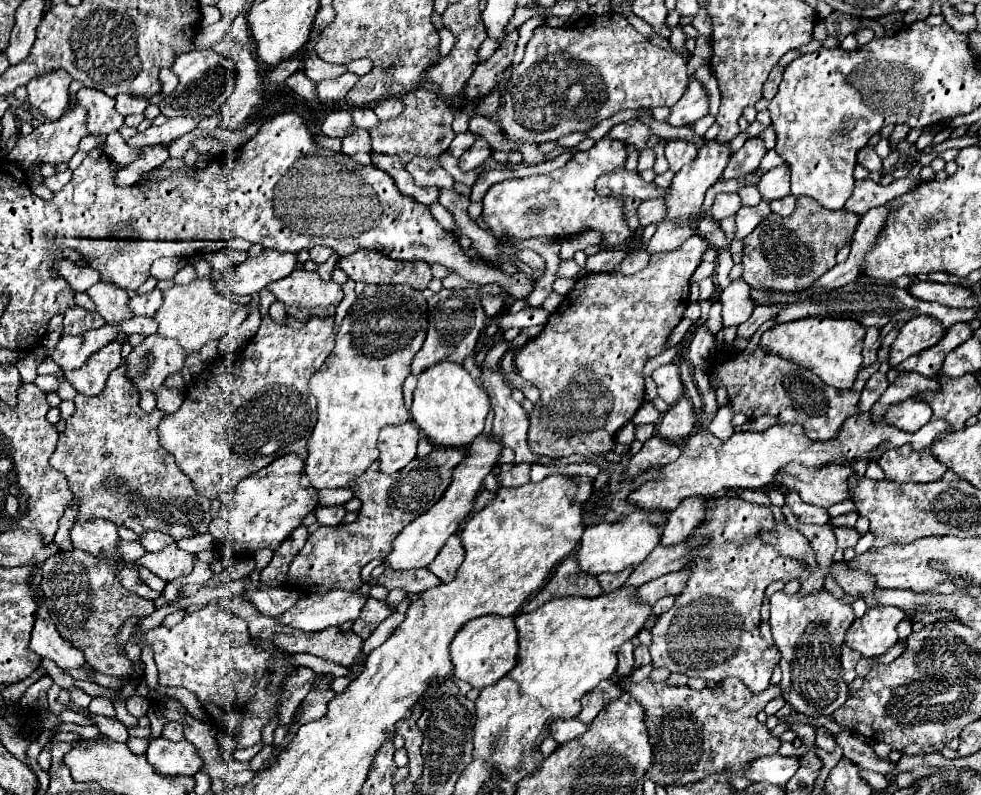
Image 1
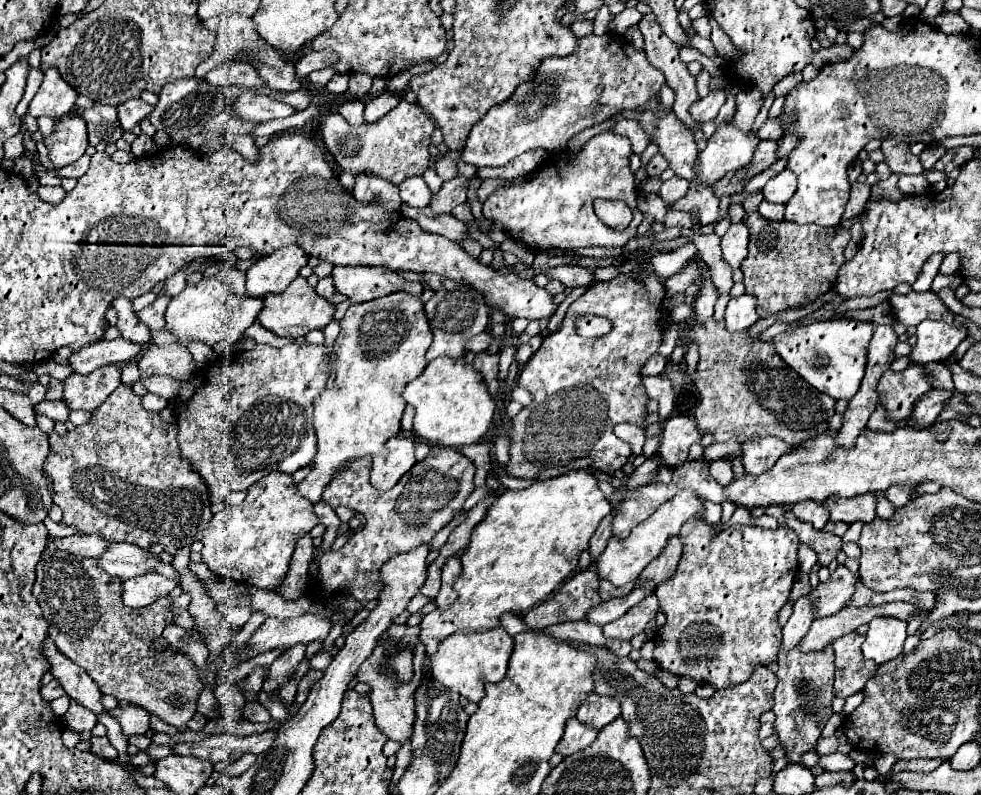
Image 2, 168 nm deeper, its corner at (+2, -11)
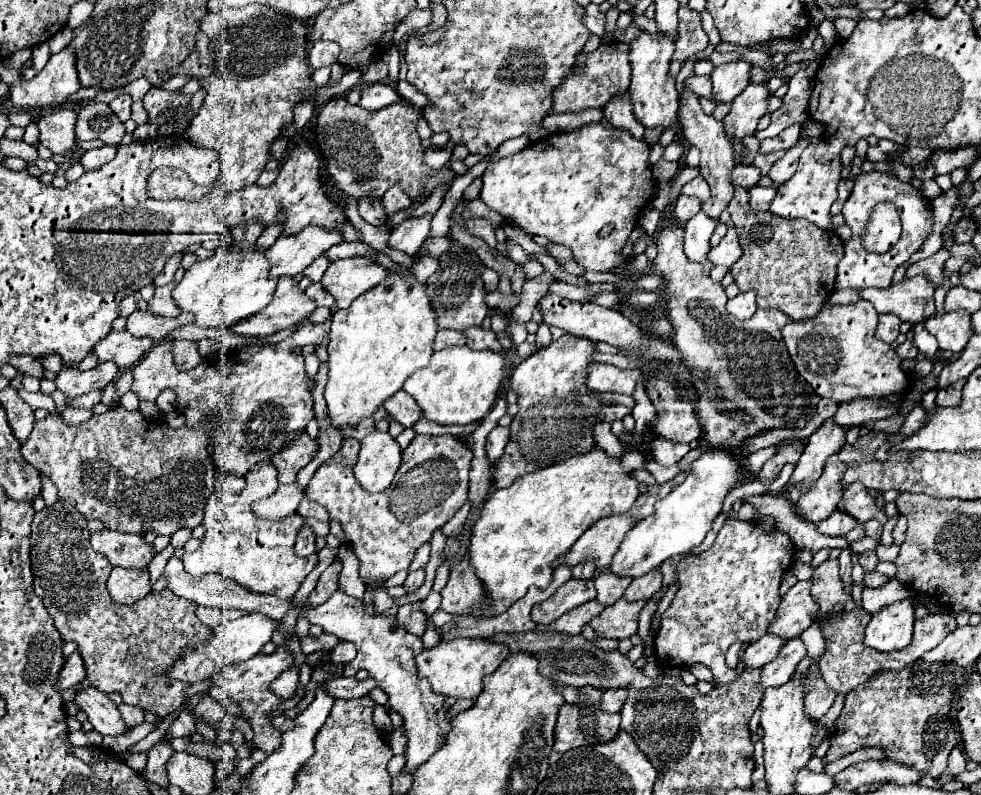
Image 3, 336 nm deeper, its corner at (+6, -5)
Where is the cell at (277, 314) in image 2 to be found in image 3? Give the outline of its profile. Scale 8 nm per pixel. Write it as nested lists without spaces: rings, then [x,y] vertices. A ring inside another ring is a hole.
[[[279,277],[269,307],[253,315],[253,319],[237,323],[237,327],[233,327],[233,333],[249,337],[273,335],[281,329],[299,325],[315,311],[315,307],[317,303],[297,287],[293,277]]]

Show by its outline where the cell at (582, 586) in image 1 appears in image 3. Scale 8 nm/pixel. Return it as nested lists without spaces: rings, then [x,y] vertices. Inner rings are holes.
[[[569,579],[547,601],[533,605],[531,617],[535,623],[549,625],[569,609],[595,599],[595,595],[597,595],[595,585],[589,583],[589,579]]]

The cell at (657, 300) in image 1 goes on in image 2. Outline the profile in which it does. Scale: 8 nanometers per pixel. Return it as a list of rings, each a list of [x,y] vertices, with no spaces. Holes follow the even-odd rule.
[[[619,275],[619,277],[613,279],[613,281],[623,281],[623,283],[595,283],[595,285],[589,287],[577,301],[573,301],[571,307],[567,309],[563,327],[561,327],[557,333],[547,335],[547,337],[543,339],[543,345],[539,347],[539,351],[533,353],[533,357],[521,367],[521,373],[519,373],[519,377],[517,377],[517,385],[519,385],[519,387],[525,387],[525,389],[533,395],[533,401],[531,401],[531,405],[523,407],[523,409],[513,417],[513,421],[511,421],[511,429],[513,429],[513,431],[509,433],[509,435],[511,435],[511,447],[509,447],[509,463],[507,463],[507,467],[505,467],[507,475],[517,477],[517,479],[537,479],[537,481],[539,481],[539,479],[553,479],[553,477],[559,477],[561,473],[575,471],[575,469],[583,469],[583,467],[595,467],[595,469],[599,469],[599,471],[603,471],[603,473],[613,475],[617,469],[621,469],[621,467],[629,461],[631,447],[629,447],[625,441],[621,441],[621,439],[615,437],[613,427],[619,425],[619,423],[643,425],[643,421],[645,421],[645,415],[647,415],[647,413],[645,413],[645,405],[647,405],[649,397],[647,397],[645,389],[641,387],[641,379],[643,379],[643,377],[641,377],[641,367],[643,367],[643,363],[645,363],[653,353],[657,353],[657,349],[659,349],[659,345],[661,345],[665,313],[663,313],[663,307],[661,307],[661,305],[655,307],[655,305],[649,303],[649,299],[647,299],[647,289],[645,289],[641,283],[637,283],[633,277],[629,277],[629,275]],[[585,313],[595,313],[595,315],[607,317],[607,319],[613,323],[613,331],[611,331],[609,335],[599,337],[599,339],[585,339],[585,337],[581,337],[581,335],[575,331],[575,321],[577,321],[579,315],[585,315]]]

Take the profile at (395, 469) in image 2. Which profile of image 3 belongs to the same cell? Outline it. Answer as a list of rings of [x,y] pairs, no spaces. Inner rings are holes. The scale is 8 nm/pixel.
[[[373,431],[361,441],[359,461],[353,467],[353,471],[355,479],[367,491],[379,493],[391,485],[399,465],[401,465],[399,443],[389,433]]]

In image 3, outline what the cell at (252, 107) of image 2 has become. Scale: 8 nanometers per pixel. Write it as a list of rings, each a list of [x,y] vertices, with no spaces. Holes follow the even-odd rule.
[[[299,101],[299,103],[293,105],[293,117],[295,117],[295,123],[297,123],[297,129],[299,129],[299,131],[301,131],[301,129],[307,125],[307,121],[311,119],[313,109],[315,109],[315,105],[309,103],[309,101]]]

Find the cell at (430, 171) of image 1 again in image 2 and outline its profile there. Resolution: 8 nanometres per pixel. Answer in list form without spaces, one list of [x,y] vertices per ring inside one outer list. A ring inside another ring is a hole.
[[[407,177],[401,185],[401,199],[403,203],[411,205],[411,207],[427,207],[429,199],[431,199],[431,191],[427,187],[427,183],[423,181],[423,177]]]

